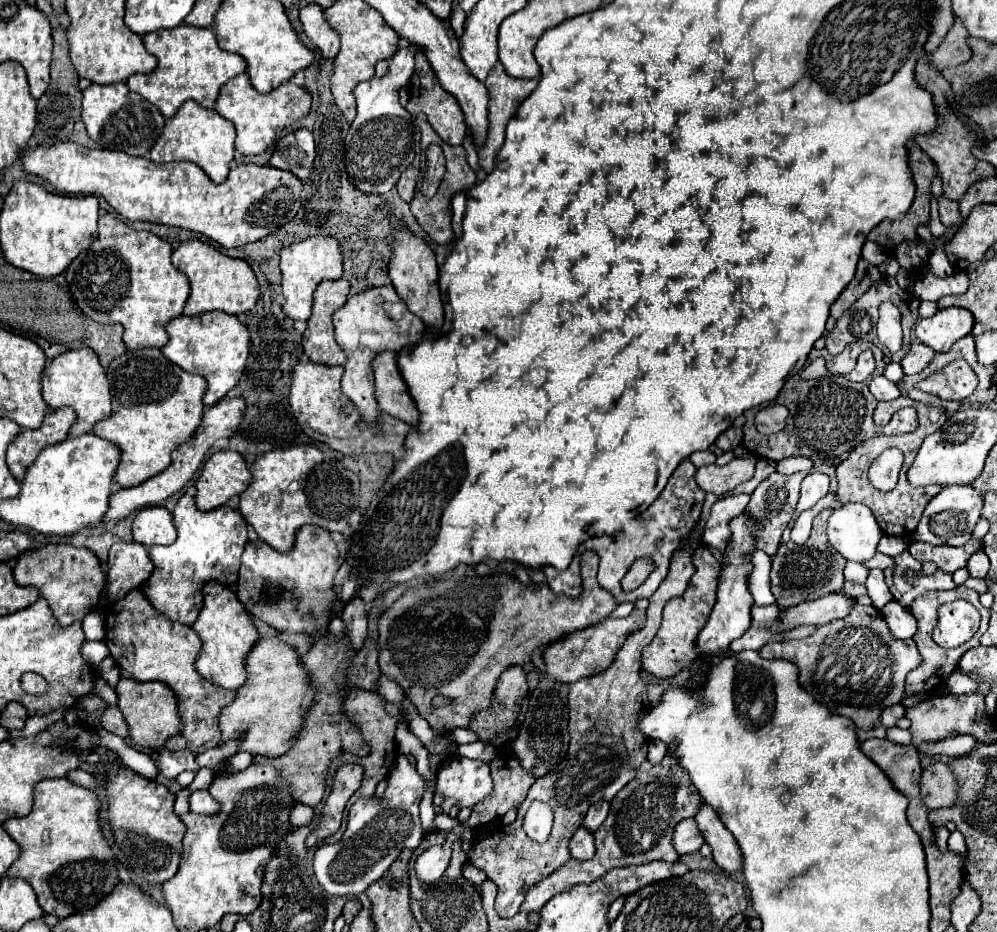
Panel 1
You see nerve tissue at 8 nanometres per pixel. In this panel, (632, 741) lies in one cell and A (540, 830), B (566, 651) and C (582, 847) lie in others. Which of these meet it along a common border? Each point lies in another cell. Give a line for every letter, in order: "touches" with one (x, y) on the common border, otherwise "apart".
A: touches (551, 827)
B: touches (616, 654)
C: touches (570, 840)

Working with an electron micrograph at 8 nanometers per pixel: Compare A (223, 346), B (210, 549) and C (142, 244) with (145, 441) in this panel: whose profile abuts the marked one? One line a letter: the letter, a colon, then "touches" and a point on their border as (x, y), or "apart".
A: touches (187, 372)
B: apart
C: touches (143, 348)

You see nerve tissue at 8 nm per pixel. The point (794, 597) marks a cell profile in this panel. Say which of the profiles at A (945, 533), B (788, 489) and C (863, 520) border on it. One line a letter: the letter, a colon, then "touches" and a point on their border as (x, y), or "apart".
A: apart
B: touches (779, 543)
C: touches (829, 541)

